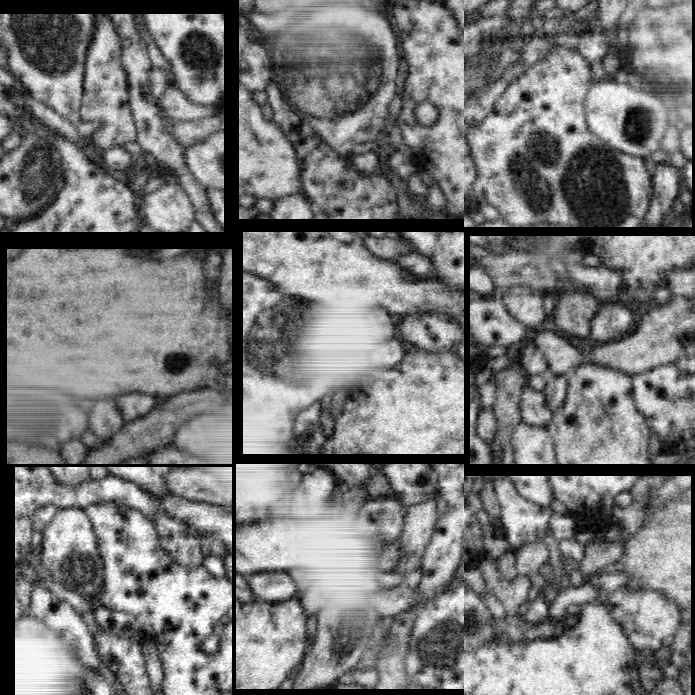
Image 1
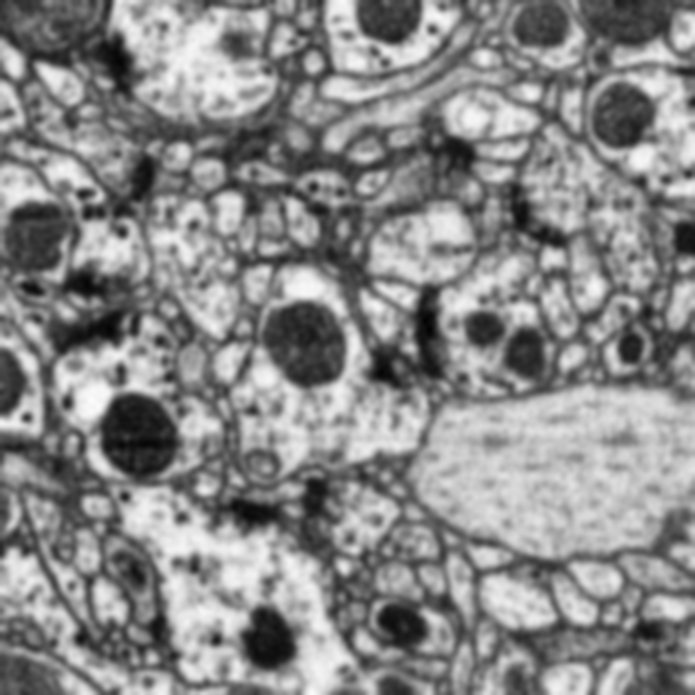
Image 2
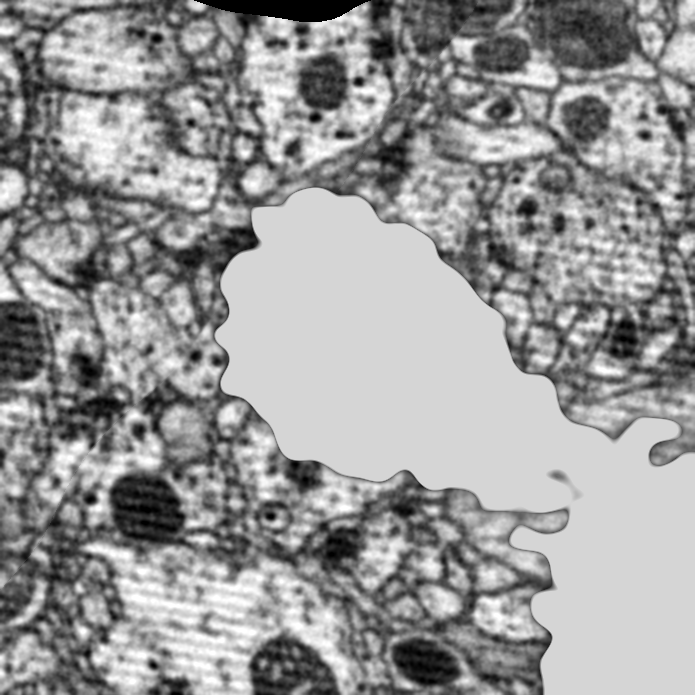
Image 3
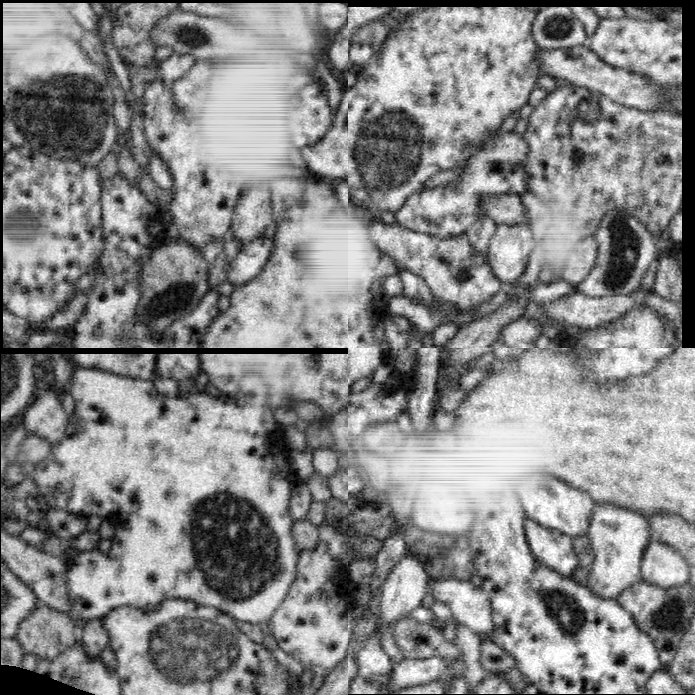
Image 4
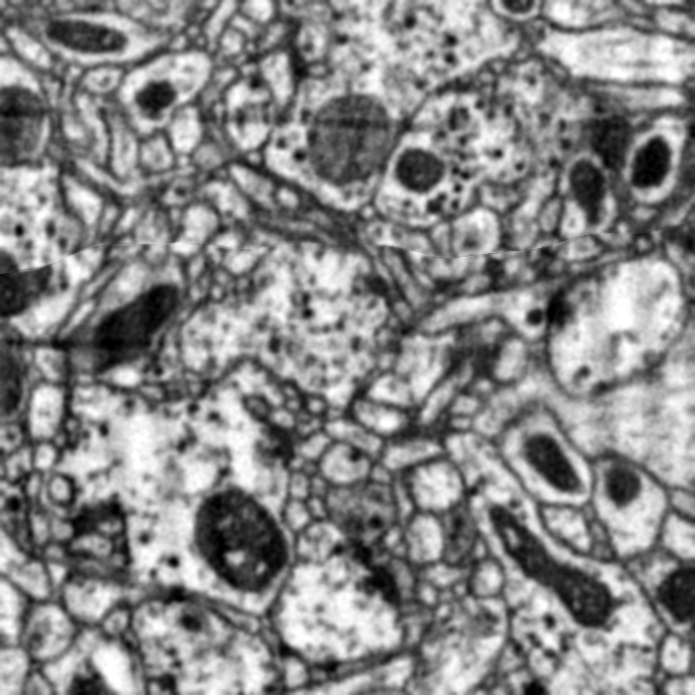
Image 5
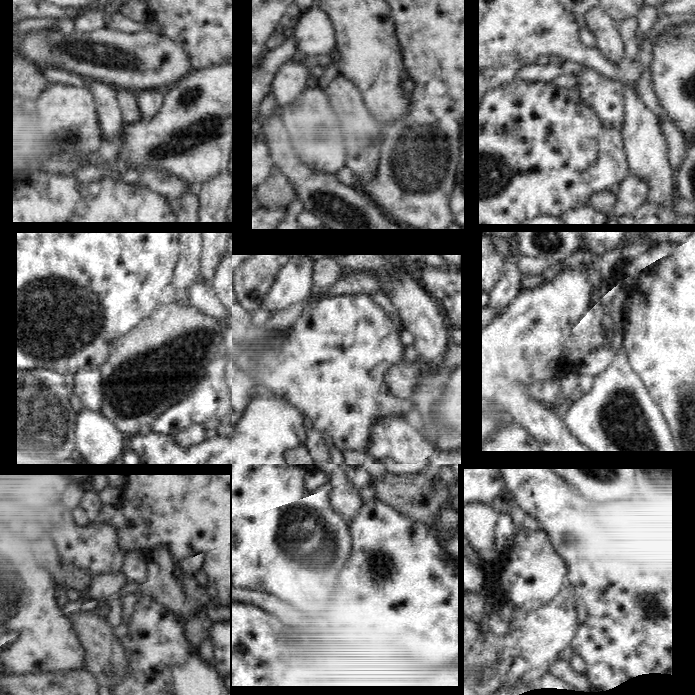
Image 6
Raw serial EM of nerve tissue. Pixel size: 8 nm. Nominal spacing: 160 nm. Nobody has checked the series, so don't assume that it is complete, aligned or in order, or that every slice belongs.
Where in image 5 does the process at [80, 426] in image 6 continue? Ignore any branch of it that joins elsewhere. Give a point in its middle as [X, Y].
[48, 404]

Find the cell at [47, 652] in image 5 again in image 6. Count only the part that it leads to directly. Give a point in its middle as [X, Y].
[105, 657]

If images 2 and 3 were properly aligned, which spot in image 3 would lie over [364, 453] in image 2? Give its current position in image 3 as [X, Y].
[374, 504]

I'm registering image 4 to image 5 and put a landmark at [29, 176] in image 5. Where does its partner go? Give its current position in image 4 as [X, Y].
[82, 151]

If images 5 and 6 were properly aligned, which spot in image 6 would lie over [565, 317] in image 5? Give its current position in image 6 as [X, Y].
[647, 305]

